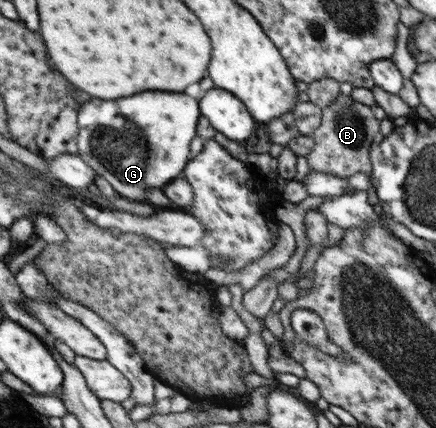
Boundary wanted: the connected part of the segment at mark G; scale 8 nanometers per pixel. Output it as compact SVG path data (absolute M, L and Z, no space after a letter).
M146 91L142 95L132 95L126 99L96 99L81 104L82 119L77 126L82 127L82 139L77 139L82 147L79 155L90 165L97 176L110 182L118 196L131 200L145 201L145 193L152 188L163 188L184 174L184 167L190 161L190 141L196 137L196 123L199 123L200 110L196 99L182 93L166 91Z

